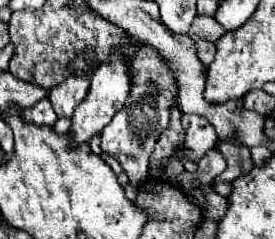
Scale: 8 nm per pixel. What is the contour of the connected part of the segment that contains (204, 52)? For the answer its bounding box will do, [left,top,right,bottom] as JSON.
[196,40,216,66]

